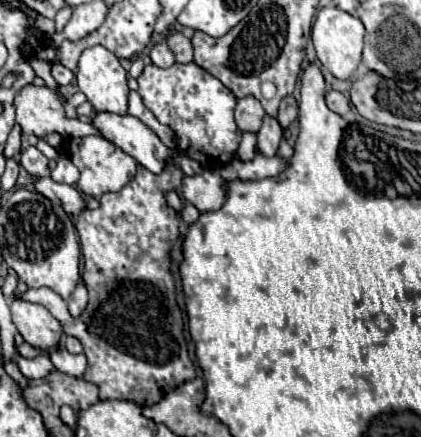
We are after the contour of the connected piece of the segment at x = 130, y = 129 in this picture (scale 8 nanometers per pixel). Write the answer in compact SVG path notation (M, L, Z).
M92 110L92 126L96 126L96 130L100 130L100 134L102 134L106 140L114 142L118 148L122 148L124 152L128 152L138 164L146 166L146 168L148 168L150 172L154 172L154 174L158 174L158 172L164 168L164 162L166 162L168 158L174 158L174 162L182 168L182 172L184 172L186 176L192 176L192 174L200 172L200 164L198 164L196 160L192 160L192 158L188 158L188 156L184 156L184 154L178 154L176 150L164 146L164 144L160 142L160 138L158 138L148 126L144 126L138 118L134 118L134 116L130 116L130 114L120 116L120 114L104 114L104 112L98 112L98 110Z

